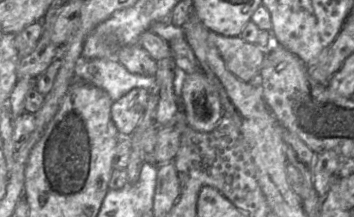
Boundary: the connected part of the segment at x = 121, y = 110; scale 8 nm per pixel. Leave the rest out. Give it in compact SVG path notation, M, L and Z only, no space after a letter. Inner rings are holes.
M134 88L111 106L111 118L121 136L130 136L144 115L150 91Z

